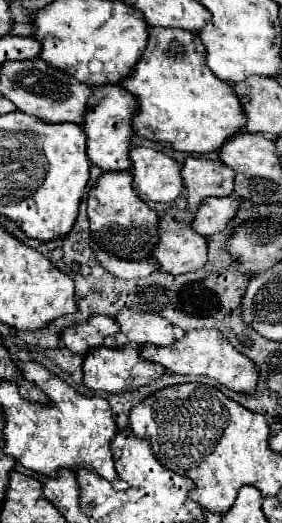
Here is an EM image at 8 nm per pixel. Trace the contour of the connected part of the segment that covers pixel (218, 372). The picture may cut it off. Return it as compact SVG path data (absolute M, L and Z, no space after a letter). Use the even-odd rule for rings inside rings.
M198 329L186 333L184 339L174 343L174 347L142 347L142 355L146 361L160 363L166 367L170 373L180 373L180 375L206 375L210 379L216 379L224 387L236 393L244 395L254 395L256 385L258 385L258 369L256 365L242 353L238 353L226 337L216 331L216 329Z

